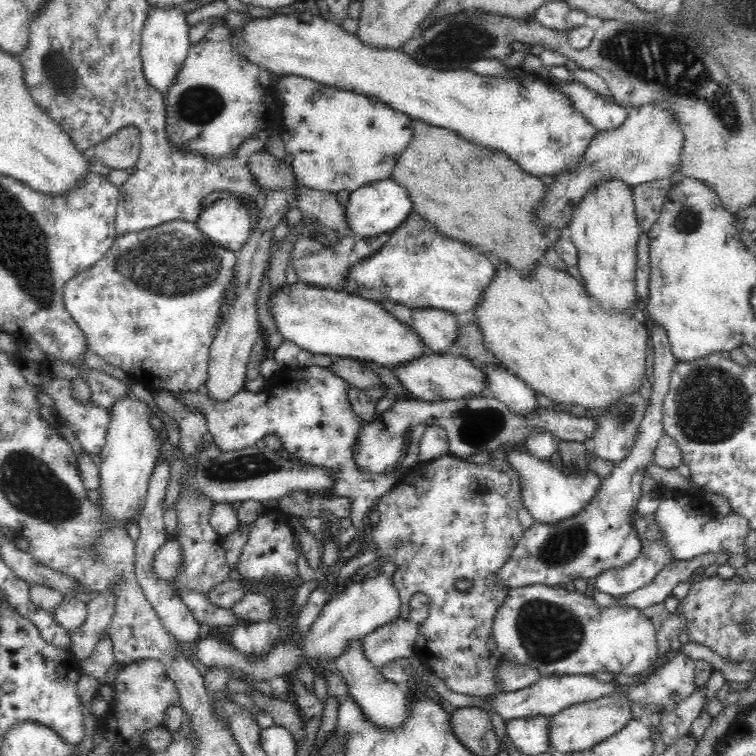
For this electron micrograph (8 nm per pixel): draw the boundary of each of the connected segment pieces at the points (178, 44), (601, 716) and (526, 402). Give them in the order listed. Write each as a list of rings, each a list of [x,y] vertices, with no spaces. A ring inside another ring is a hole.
[[[183,5],[167,9],[151,6],[141,30],[142,71],[144,71],[146,81],[154,89],[160,91],[162,96],[165,96],[173,85],[174,79],[177,78],[177,72],[191,47],[188,38],[190,26],[186,22],[186,15],[182,8]]]
[[[610,695],[586,703],[574,704],[549,718],[550,751],[561,753],[580,752],[594,748],[602,740],[620,732],[628,721],[633,720],[631,702],[620,695]]]
[[[503,365],[487,367],[486,390],[491,396],[495,396],[502,404],[509,407],[516,416],[530,416],[534,412],[537,403],[542,399],[526,383],[506,369]]]

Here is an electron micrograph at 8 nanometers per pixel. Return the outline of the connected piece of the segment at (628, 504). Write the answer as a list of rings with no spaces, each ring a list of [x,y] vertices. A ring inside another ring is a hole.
[[[655,325],[649,332],[653,342],[654,363],[652,393],[645,410],[644,418],[639,424],[638,434],[632,450],[612,472],[601,479],[593,499],[588,501],[586,508],[578,511],[569,519],[557,523],[542,524],[538,521],[525,529],[510,558],[498,568],[496,585],[508,587],[508,590],[527,587],[533,584],[545,584],[549,587],[560,587],[575,578],[596,578],[606,570],[616,570],[630,564],[638,558],[642,543],[634,531],[634,512],[642,491],[640,484],[645,468],[653,462],[653,452],[665,431],[662,424],[662,409],[665,396],[670,388],[670,375],[677,366],[677,360],[670,348],[666,329]]]

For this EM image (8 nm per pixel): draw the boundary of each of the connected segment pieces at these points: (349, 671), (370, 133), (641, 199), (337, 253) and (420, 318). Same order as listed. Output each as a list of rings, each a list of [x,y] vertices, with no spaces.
[[[361,640],[350,641],[350,646],[332,665],[345,679],[348,696],[355,700],[362,713],[380,729],[398,728],[408,716],[409,697],[404,686],[387,681],[367,659],[363,652]]]
[[[286,75],[280,77],[277,80],[275,87],[278,91],[279,97],[283,98],[283,103],[281,103],[280,106],[279,119],[279,124],[281,126],[279,127],[278,132],[280,138],[284,141],[285,151],[292,156],[291,170],[292,175],[294,175],[294,180],[296,180],[296,187],[298,187],[298,191],[314,190],[338,193],[346,190],[352,193],[358,190],[358,188],[367,186],[368,184],[391,178],[391,173],[395,168],[395,161],[398,161],[399,153],[406,150],[406,144],[410,142],[410,136],[412,136],[412,119],[407,114],[390,108],[382,101],[372,102],[370,97],[367,97],[366,95],[359,95],[354,91],[350,92],[347,90],[329,87],[325,84],[320,84],[319,82],[301,76]]]
[[[670,178],[649,181],[631,188],[634,210],[640,229],[645,234],[652,230],[652,226],[659,218],[659,212],[663,209],[672,188]]]
[[[307,229],[307,232],[303,233],[295,242],[291,252],[290,262],[295,269],[298,280],[312,284],[317,288],[345,290],[346,272],[350,270],[351,266],[348,256],[353,252],[356,240],[354,236],[349,235],[338,240],[335,245],[324,247],[314,242],[311,229]]]
[[[412,309],[413,328],[424,341],[427,350],[439,355],[448,354],[457,335],[457,318],[454,313],[440,309]]]

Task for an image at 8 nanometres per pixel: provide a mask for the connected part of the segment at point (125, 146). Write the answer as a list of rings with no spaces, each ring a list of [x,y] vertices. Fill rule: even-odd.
[[[124,127],[94,147],[92,162],[115,170],[133,171],[139,160],[140,133],[134,127]]]

